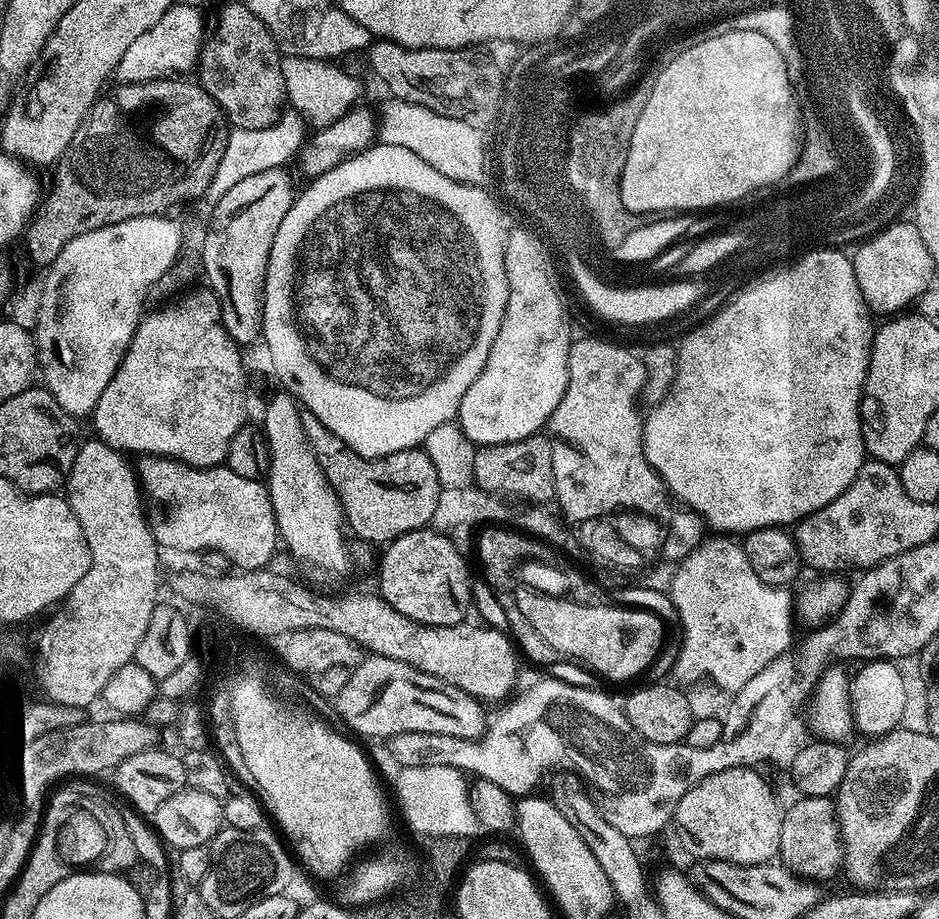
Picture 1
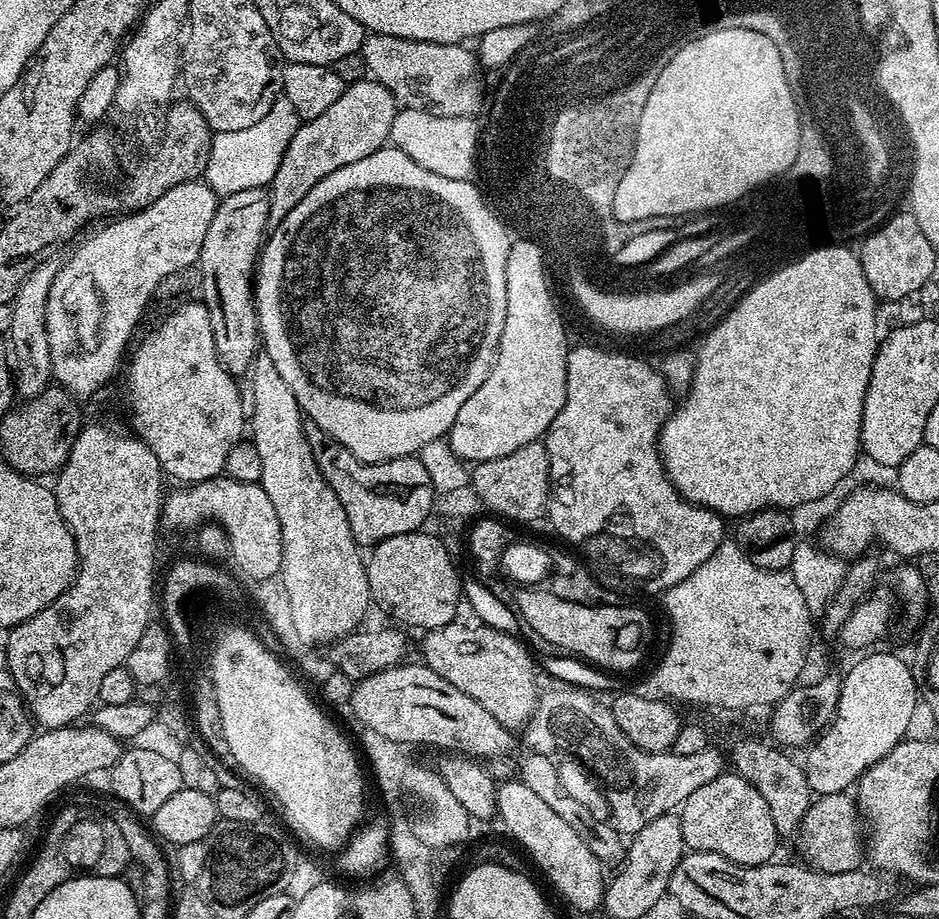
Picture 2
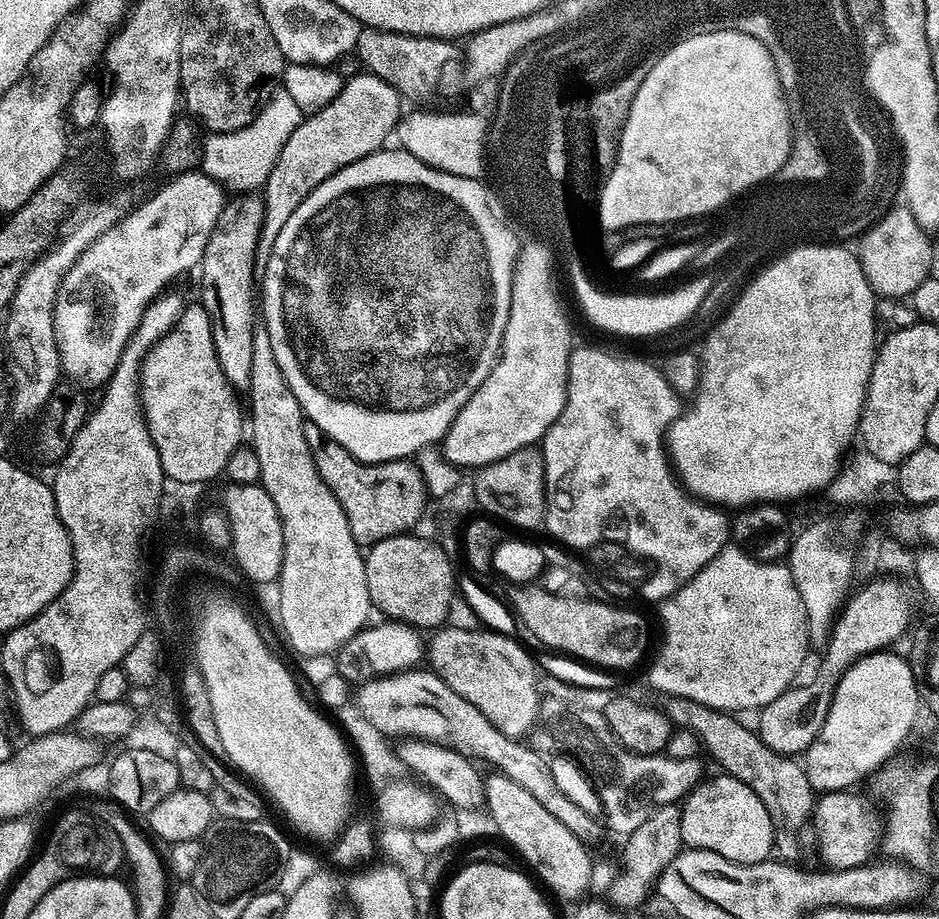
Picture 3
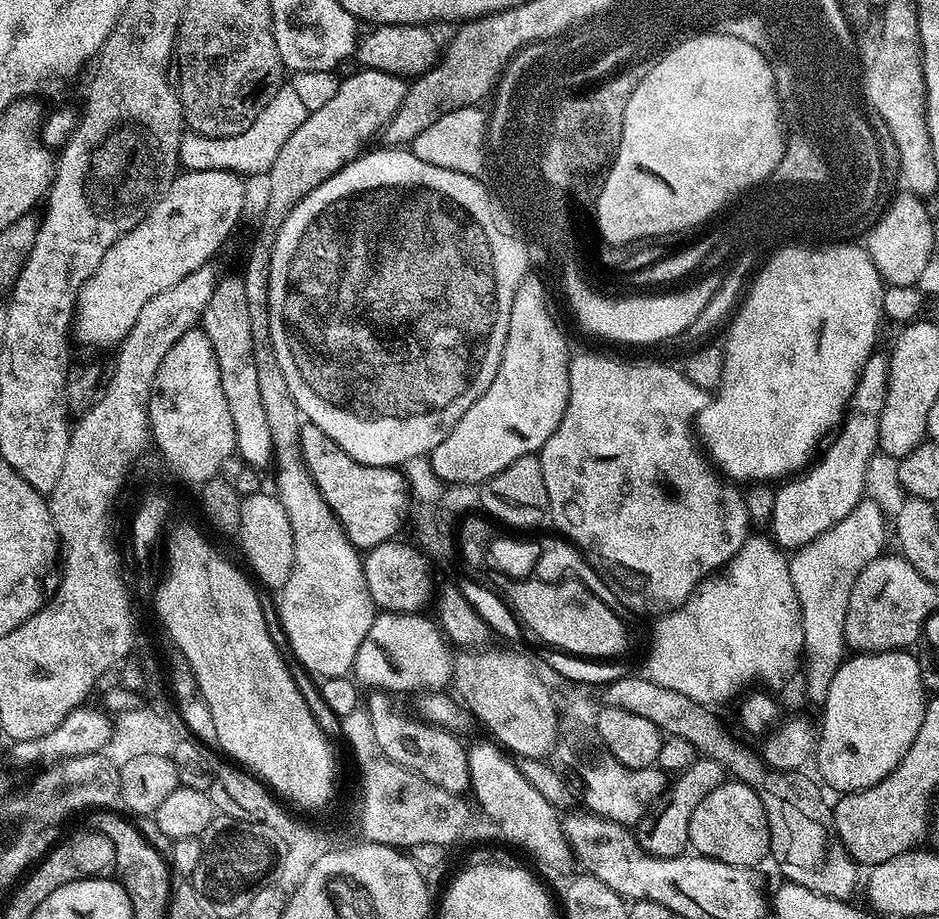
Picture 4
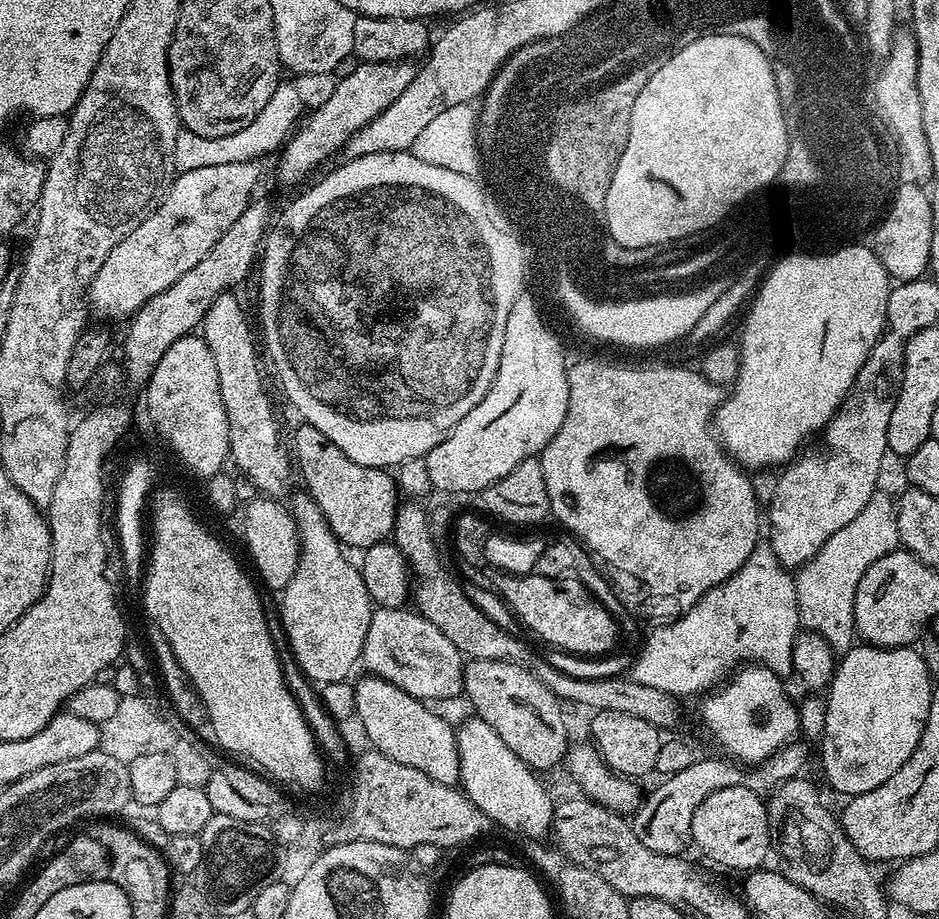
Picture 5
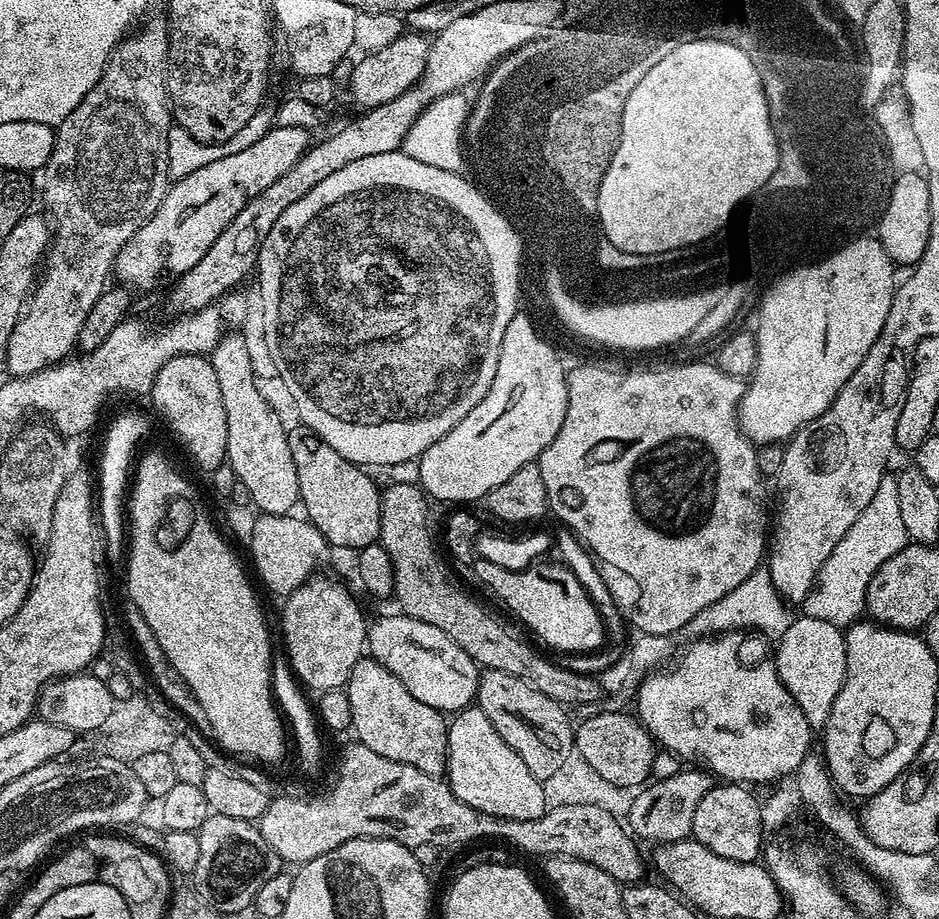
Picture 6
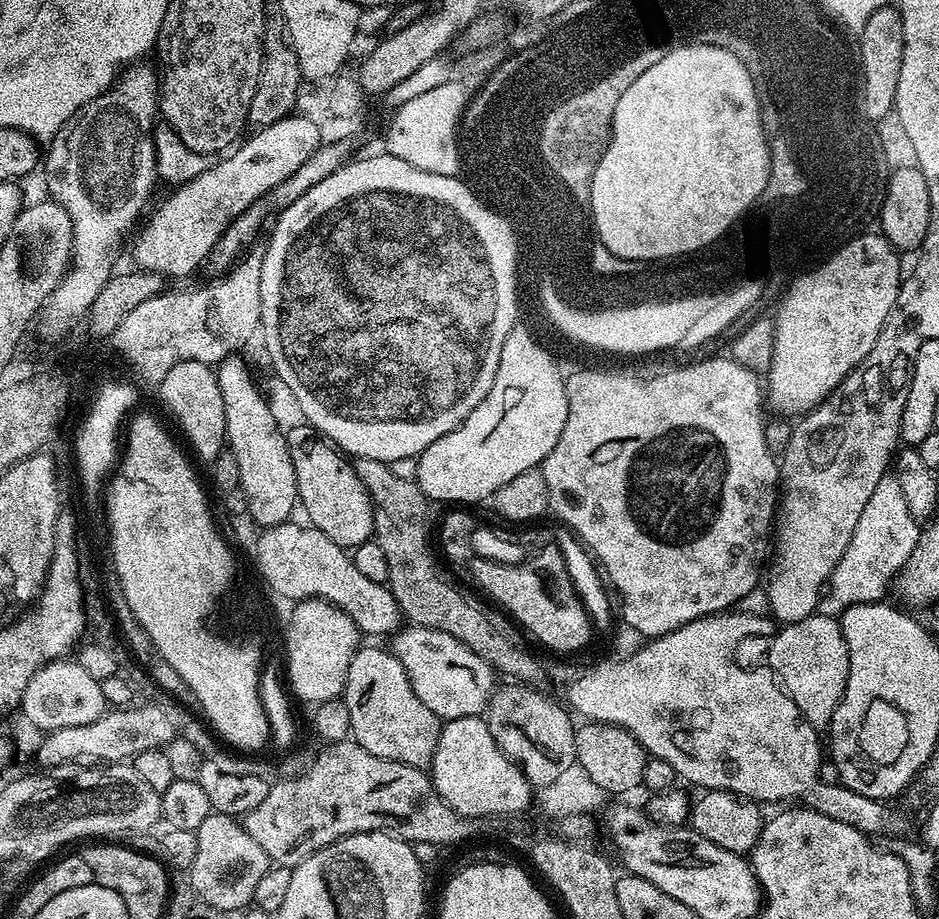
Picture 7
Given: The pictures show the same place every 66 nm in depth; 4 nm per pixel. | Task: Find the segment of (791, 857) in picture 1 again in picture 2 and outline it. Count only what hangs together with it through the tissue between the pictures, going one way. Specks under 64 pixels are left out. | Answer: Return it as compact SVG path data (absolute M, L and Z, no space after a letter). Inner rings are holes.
M848 792L816 796L798 829L800 848L805 856L803 859L817 872L842 874L857 871L866 856L866 844L862 836L860 840L860 824L862 828L862 817L856 801Z

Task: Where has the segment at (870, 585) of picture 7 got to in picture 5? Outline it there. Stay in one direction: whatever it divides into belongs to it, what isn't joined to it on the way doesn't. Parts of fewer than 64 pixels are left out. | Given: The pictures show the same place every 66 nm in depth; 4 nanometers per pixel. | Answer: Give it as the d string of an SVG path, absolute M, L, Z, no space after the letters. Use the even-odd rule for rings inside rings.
M880 490L872 495L866 506L862 506L852 522L846 522L846 526L830 534L823 546L795 573L801 625L809 633L819 636L833 653L843 654L853 647L854 594L858 594L862 574L866 574L866 570L870 570L878 558L897 551L899 544L893 497Z

